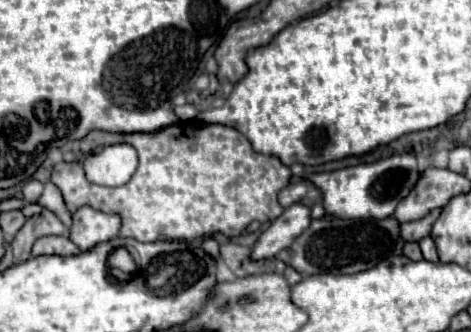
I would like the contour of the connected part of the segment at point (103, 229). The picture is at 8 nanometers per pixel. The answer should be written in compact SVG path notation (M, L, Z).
M82 206L72 214L70 240L80 250L90 250L100 242L116 238L120 232L120 224L122 224L122 218L116 212L106 214L90 206Z

